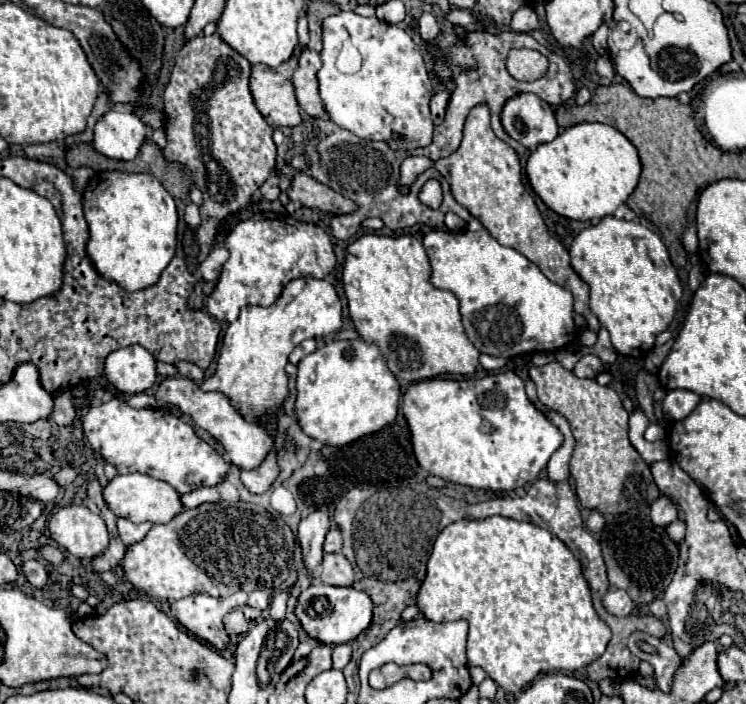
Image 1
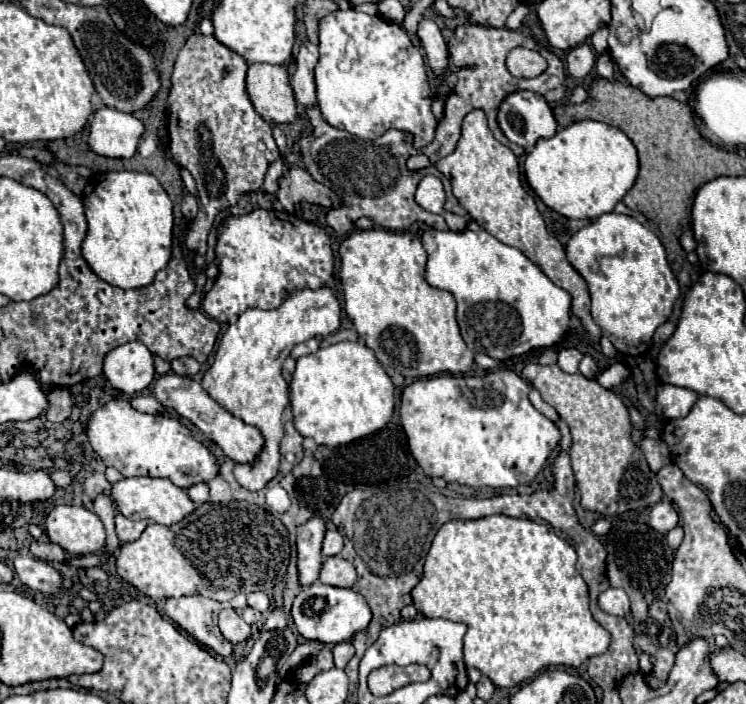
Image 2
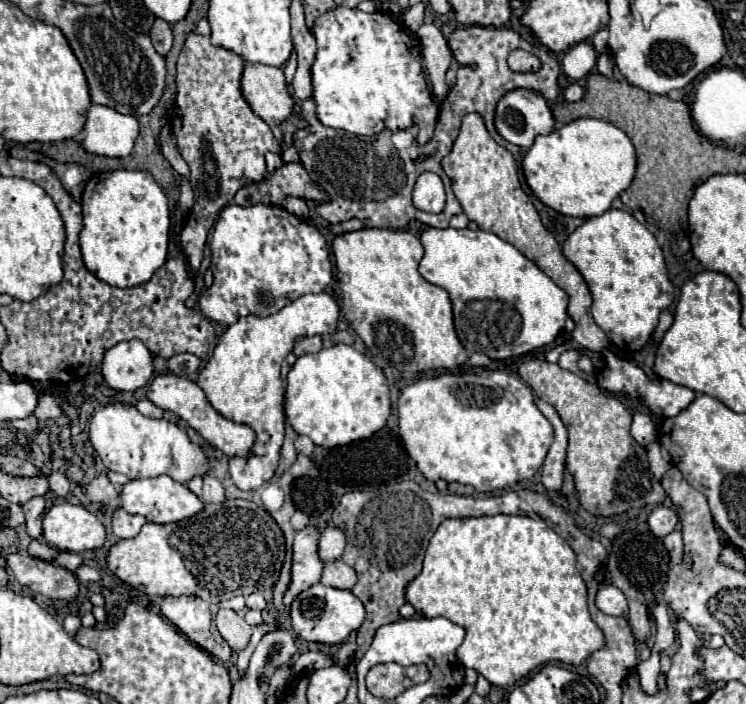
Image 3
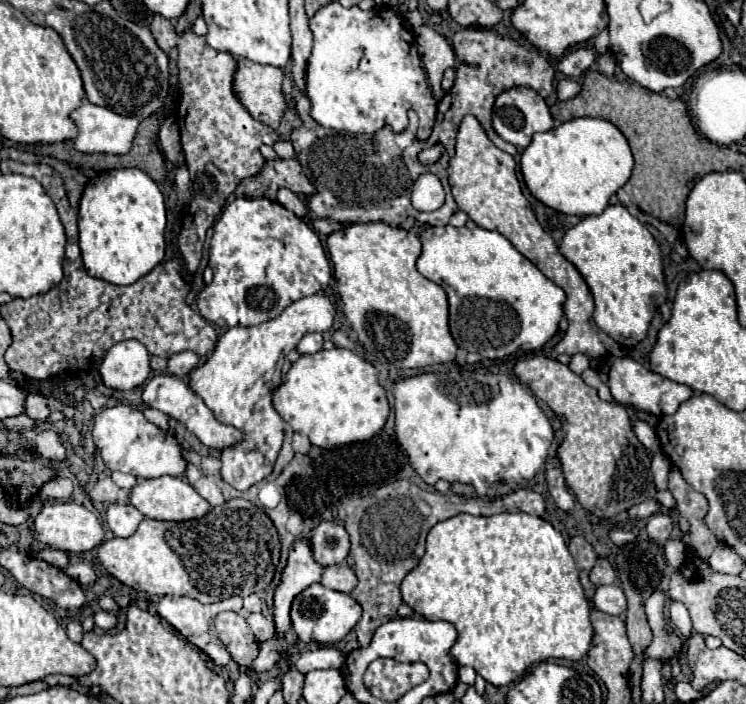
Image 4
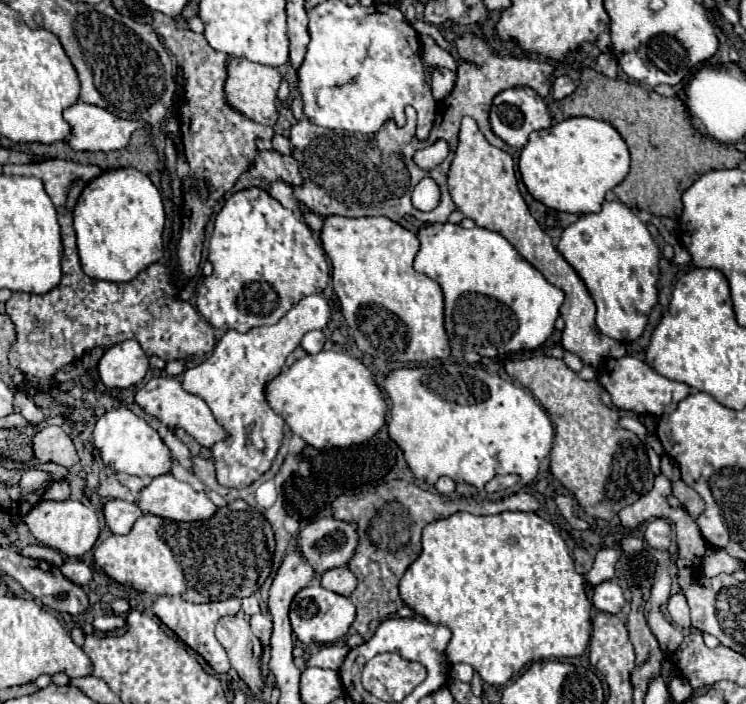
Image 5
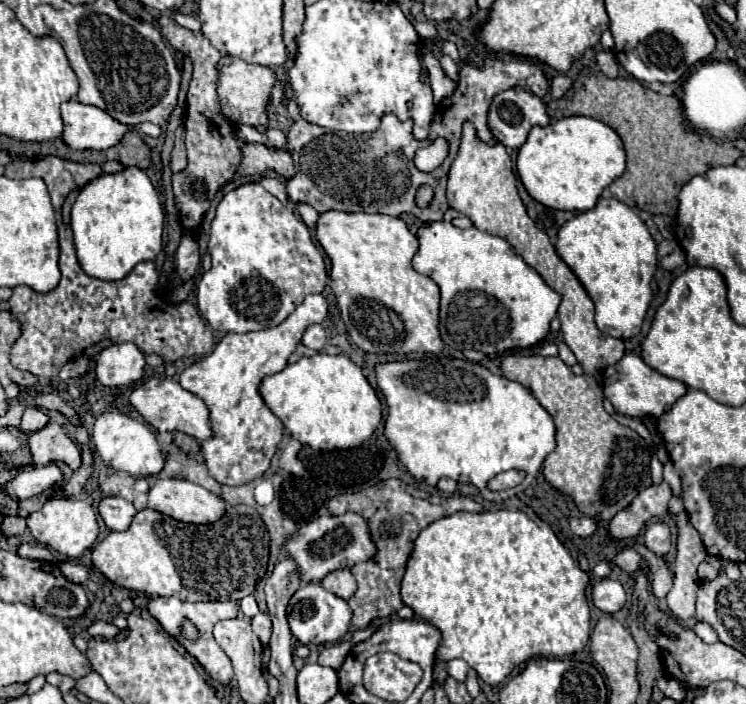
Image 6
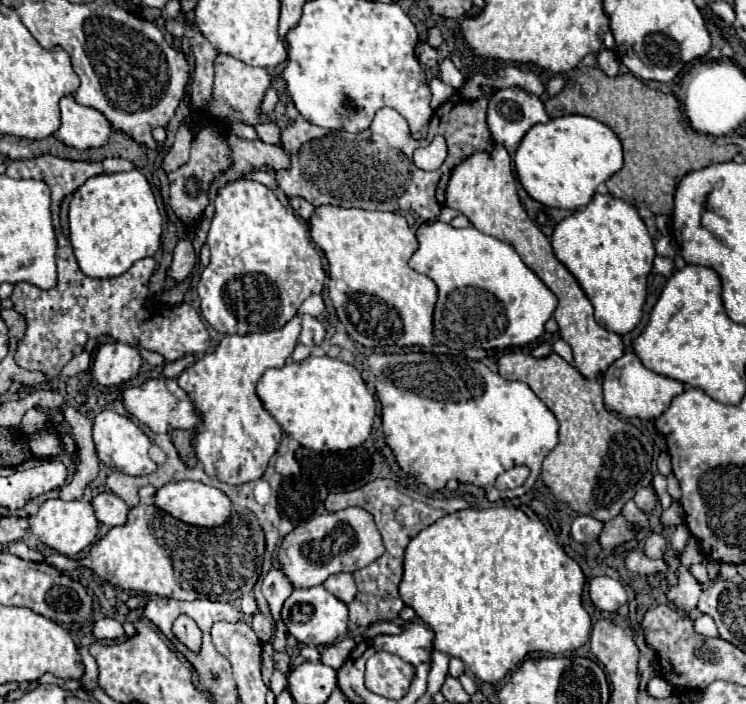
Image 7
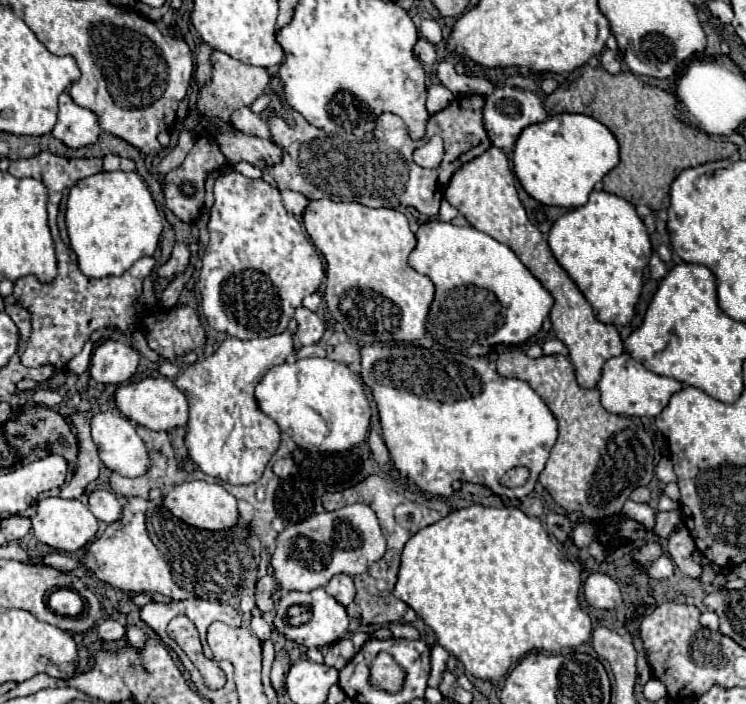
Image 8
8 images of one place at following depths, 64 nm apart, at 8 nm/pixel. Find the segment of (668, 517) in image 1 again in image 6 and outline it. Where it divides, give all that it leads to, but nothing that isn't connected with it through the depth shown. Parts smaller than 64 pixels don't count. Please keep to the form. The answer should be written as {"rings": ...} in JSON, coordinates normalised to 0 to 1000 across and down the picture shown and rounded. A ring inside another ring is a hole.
{"rings":[[[877,741],[866,750],[863,756],[863,773],[882,790],[890,790],[898,776],[901,776],[901,764],[898,764],[898,750],[890,741]]]}

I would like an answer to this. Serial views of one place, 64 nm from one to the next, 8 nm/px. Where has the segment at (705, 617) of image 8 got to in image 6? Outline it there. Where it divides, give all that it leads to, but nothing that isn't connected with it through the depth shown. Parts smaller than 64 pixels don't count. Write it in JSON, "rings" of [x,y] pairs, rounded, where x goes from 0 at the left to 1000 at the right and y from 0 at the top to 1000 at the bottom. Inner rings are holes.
{"rings":[[[933,884],[928,893],[948,915],[956,915],[964,909],[961,901],[950,886]]]}

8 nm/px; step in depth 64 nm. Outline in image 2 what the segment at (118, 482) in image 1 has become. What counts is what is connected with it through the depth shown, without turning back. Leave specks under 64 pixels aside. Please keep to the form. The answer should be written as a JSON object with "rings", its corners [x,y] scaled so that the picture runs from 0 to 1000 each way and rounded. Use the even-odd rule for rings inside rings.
{"rings":[[[198,676],[164,679],[164,682],[150,688],[147,707],[155,716],[158,727],[166,730],[169,736],[174,736],[174,739],[206,739],[209,744],[220,744],[220,747],[241,741],[252,727],[260,724],[260,716],[249,705],[249,696],[236,693],[228,682],[220,682],[220,679],[198,679]]]}

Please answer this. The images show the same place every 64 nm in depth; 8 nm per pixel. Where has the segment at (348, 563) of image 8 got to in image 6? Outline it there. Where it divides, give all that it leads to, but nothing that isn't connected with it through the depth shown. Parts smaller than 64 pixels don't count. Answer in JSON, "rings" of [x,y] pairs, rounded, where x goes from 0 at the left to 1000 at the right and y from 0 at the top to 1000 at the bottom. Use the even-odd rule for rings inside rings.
{"rings":[[[472,727],[461,733],[429,733],[413,744],[405,744],[399,756],[383,770],[383,781],[402,801],[405,824],[413,827],[432,824],[440,813],[488,798],[504,784],[504,778],[499,778],[488,739],[483,739],[483,733]]]}

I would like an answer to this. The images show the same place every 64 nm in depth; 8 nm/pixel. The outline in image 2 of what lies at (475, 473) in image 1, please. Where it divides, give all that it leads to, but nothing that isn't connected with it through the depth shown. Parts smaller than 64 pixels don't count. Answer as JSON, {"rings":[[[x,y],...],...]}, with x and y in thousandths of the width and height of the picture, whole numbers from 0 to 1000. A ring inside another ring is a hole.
{"rings":[[[686,526],[654,528],[646,537],[592,531],[552,543],[539,554],[536,594],[555,653],[576,679],[587,676],[598,685],[614,685],[633,693],[694,693],[710,688],[748,634],[751,611],[710,574],[708,554],[710,545]]]}

